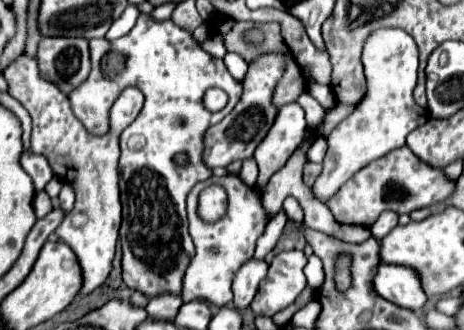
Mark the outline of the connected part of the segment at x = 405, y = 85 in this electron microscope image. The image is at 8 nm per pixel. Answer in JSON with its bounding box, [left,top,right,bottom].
[311,28,429,204]

